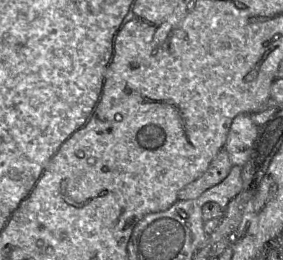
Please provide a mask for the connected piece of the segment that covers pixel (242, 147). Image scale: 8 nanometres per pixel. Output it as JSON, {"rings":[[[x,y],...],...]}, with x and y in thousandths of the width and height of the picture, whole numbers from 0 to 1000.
{"rings":[[[845,438],[820,465],[792,573],[820,635],[859,642],[873,623],[912,515],[887,438]]]}

